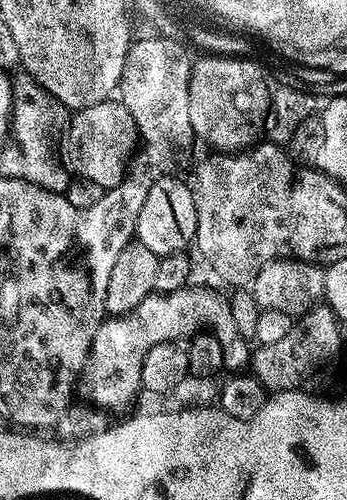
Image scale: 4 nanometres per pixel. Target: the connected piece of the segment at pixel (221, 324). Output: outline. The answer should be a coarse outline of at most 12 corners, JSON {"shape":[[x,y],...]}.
{"shape":[[194,286],[102,320],[80,372],[87,404],[124,410],[152,345],[209,333],[224,368],[252,351],[229,298]]}

